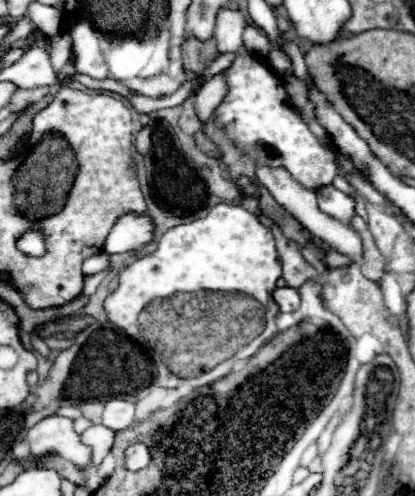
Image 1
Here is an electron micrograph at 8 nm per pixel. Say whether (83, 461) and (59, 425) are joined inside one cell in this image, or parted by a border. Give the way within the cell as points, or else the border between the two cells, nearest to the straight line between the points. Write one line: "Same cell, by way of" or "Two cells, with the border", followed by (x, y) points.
Same cell, by way of (70, 442)

